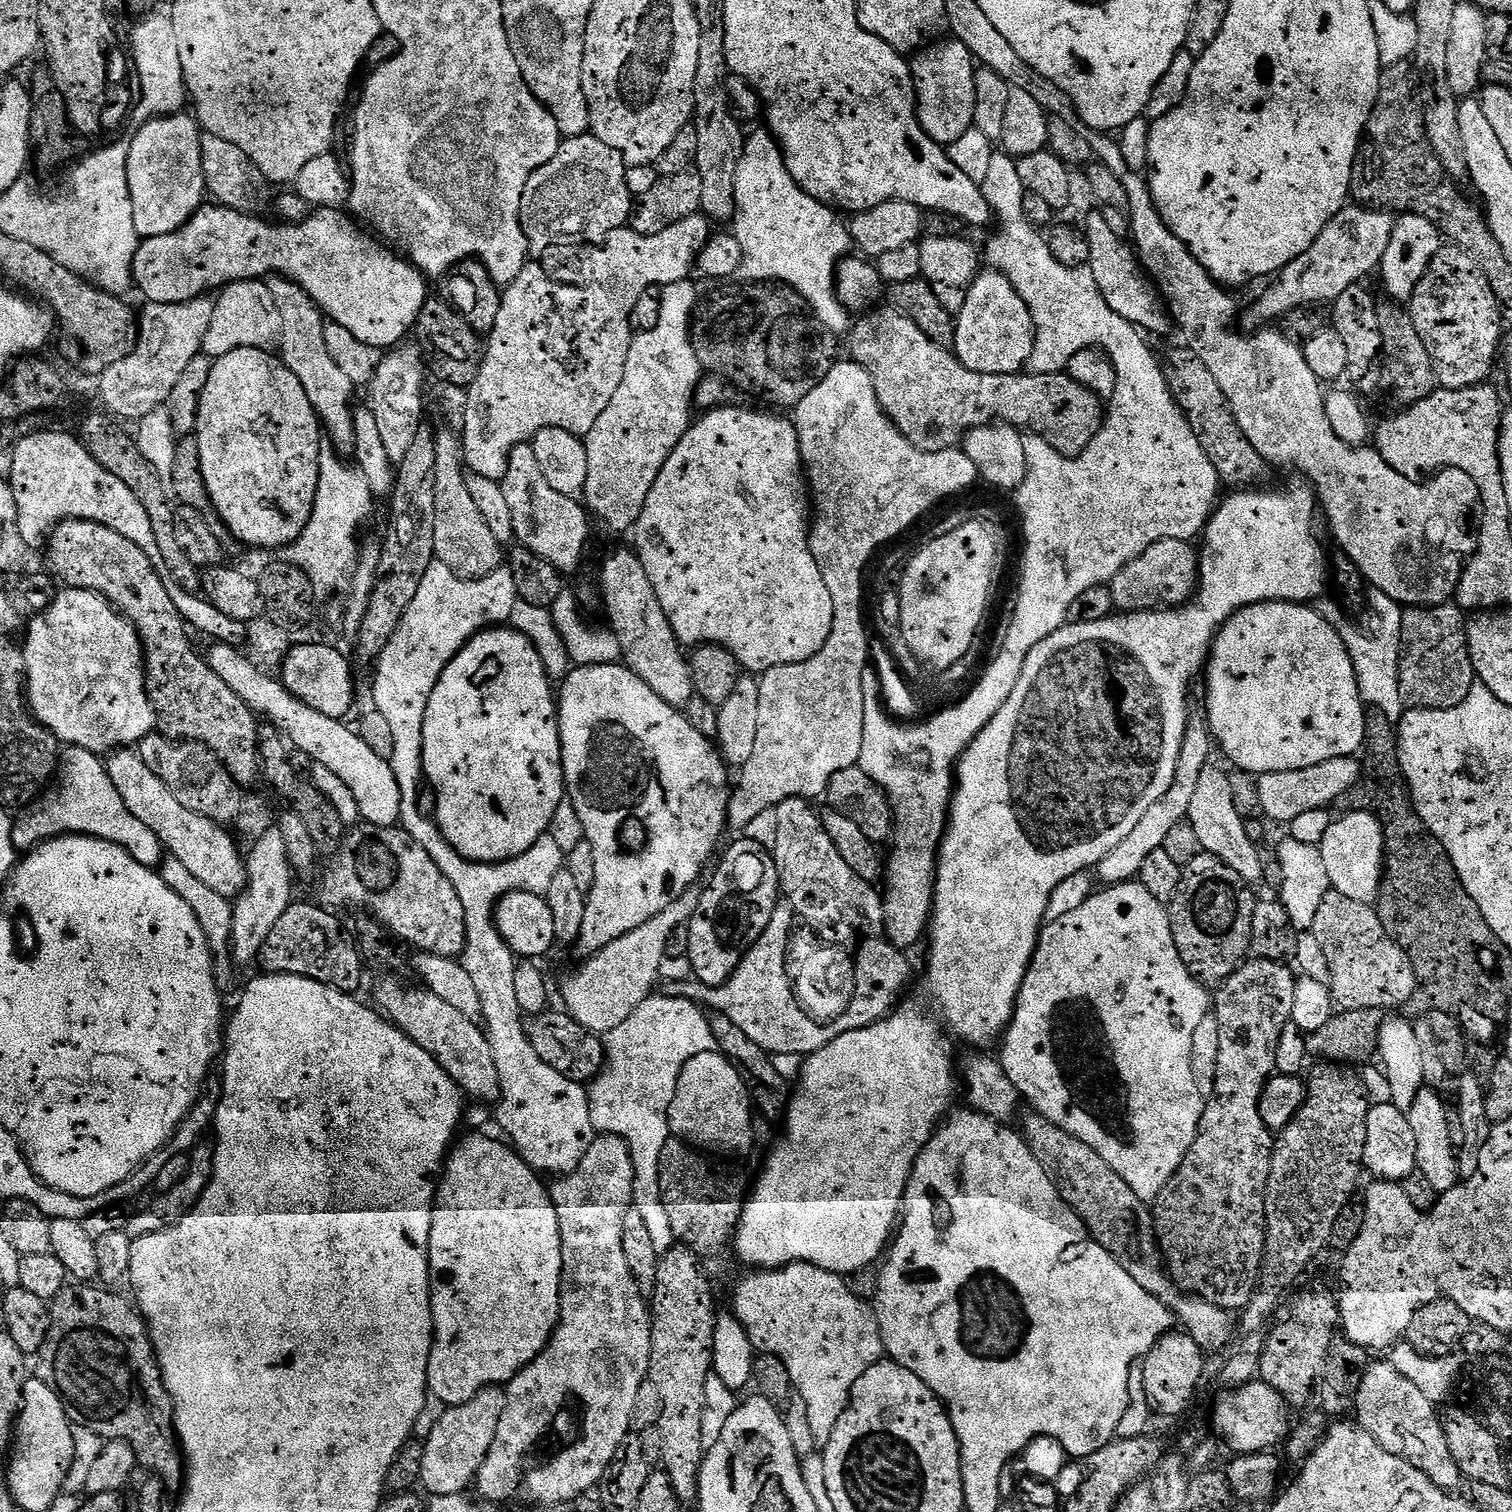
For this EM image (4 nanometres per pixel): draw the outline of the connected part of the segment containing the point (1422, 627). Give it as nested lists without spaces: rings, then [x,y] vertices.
[[[1455,603],[1439,604],[1433,608],[1409,608],[1403,609],[1402,615],[1398,621],[1400,626],[1400,693],[1402,694],[1402,702],[1405,709],[1409,708],[1425,708],[1426,710],[1446,710],[1458,706],[1466,698],[1466,694],[1470,694],[1472,685],[1477,683],[1476,671],[1472,665],[1470,658],[1470,650],[1468,649],[1468,620],[1463,608],[1456,607]]]

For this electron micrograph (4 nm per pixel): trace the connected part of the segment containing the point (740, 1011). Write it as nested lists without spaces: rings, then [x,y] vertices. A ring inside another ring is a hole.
[[[786,902],[777,904],[774,918],[770,918],[770,926],[766,926],[758,942],[754,942],[752,949],[742,958],[732,977],[722,986],[700,990],[694,1000],[705,1009],[712,1008],[708,1010],[730,1018],[730,1022],[734,1022],[734,1026],[738,1026],[738,1030],[742,1030],[742,1034],[750,1038],[750,1042],[762,1046],[762,1050],[769,1054],[800,1055],[807,1058],[834,1042],[834,1038],[850,1030],[869,1028],[876,1021],[883,1020],[905,995],[904,987],[912,976],[912,964],[904,957],[907,955],[901,949],[889,944],[887,939],[879,935],[861,939],[858,950],[860,988],[854,1005],[855,1014],[835,1028],[813,1027],[809,1020],[800,1016],[800,1012],[796,1012],[796,1004],[792,1004],[792,996],[788,996],[788,984],[784,984],[784,948],[786,942],[790,942],[793,927],[794,913],[791,906]]]

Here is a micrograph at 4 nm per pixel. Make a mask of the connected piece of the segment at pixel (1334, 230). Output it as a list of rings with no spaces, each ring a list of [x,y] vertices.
[[[1350,204],[1326,224],[1314,245],[1291,260],[1271,281],[1272,286],[1253,304],[1244,320],[1250,330],[1265,327],[1281,319],[1290,310],[1326,306],[1350,286],[1361,283],[1364,276],[1379,267],[1392,237],[1395,219],[1383,209]]]

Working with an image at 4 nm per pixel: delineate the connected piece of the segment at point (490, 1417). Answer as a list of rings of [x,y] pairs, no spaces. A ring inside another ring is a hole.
[[[484,1388],[474,1398],[470,1398],[470,1402],[453,1404],[443,1411],[428,1440],[423,1441],[420,1484],[428,1491],[429,1497],[446,1494],[458,1496],[473,1487],[478,1470],[488,1460],[495,1446],[498,1422],[504,1413],[504,1388]]]

